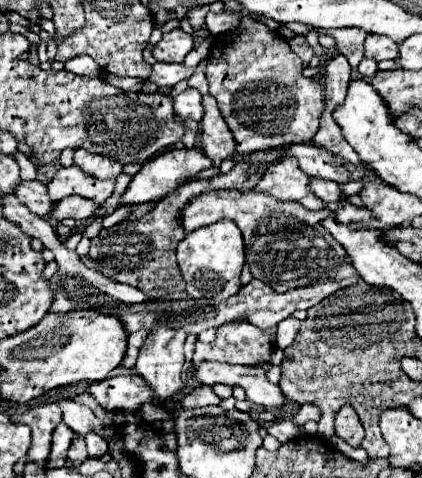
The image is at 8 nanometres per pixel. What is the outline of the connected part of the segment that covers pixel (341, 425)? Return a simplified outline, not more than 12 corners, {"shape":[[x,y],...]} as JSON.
{"shape":[[343,405],[335,415],[335,435],[353,449],[361,447],[365,429],[357,411]]}

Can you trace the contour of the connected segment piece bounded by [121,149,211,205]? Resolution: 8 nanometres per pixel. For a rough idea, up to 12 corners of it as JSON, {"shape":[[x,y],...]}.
{"shape":[[197,149],[147,161],[121,203],[167,197],[211,161]]}

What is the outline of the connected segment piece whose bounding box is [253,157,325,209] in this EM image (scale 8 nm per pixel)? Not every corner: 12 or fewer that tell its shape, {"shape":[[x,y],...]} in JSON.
{"shape":[[295,159],[265,165],[255,193],[323,209]]}

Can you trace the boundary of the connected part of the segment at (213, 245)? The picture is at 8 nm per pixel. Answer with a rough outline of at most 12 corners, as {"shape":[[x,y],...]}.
{"shape":[[223,219],[191,231],[177,263],[193,299],[239,291],[243,237]]}

